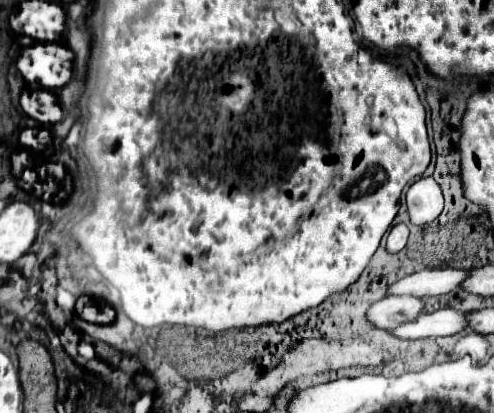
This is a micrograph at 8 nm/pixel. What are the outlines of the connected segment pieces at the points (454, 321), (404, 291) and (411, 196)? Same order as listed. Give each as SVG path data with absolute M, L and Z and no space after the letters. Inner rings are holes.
M438 309L432 313L424 313L418 319L400 325L392 333L402 339L424 339L424 337L440 337L460 333L464 327L464 313L456 309Z
M436 267L436 269L424 269L418 273L412 273L400 281L396 281L388 295L418 295L418 297L430 297L430 295L446 295L456 293L460 289L460 283L468 279L468 271L452 269L452 267Z
M422 177L416 183L412 183L406 193L406 201L410 221L420 227L434 221L444 207L442 191L440 185L434 181L434 177Z

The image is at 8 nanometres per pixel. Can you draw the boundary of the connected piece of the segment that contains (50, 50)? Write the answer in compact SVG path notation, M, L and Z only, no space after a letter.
M38 43L22 49L18 59L18 71L28 83L38 83L44 89L58 91L72 79L72 69L64 65L64 59L74 59L68 47L58 43Z

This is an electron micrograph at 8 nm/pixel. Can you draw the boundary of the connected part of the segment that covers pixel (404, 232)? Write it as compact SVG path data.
M404 223L394 225L392 231L390 231L390 235L388 235L388 243L386 243L388 251L390 251L390 253L402 251L404 245L406 245L406 239L408 239L408 227L406 227Z

